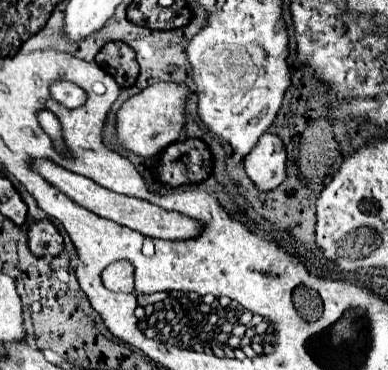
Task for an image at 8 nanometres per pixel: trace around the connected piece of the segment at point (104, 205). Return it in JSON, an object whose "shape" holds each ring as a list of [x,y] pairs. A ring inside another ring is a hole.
{"shape":[[[40,159],[40,161],[34,161],[34,169],[46,177],[52,185],[56,185],[62,193],[66,193],[72,201],[80,203],[82,207],[90,209],[92,213],[104,217],[104,219],[110,219],[110,221],[116,221],[124,227],[130,227],[138,233],[144,233],[146,237],[156,237],[156,239],[170,239],[170,241],[186,241],[186,239],[194,239],[202,233],[204,225],[188,215],[182,215],[182,213],[176,213],[176,211],[166,211],[150,201],[142,201],[142,199],[136,199],[136,197],[128,197],[128,195],[120,195],[120,193],[114,193],[110,189],[104,189],[100,185],[96,185],[94,181],[82,177],[82,175],[76,175],[72,171],[66,171],[58,165],[54,165],[52,161],[48,159]]]}

